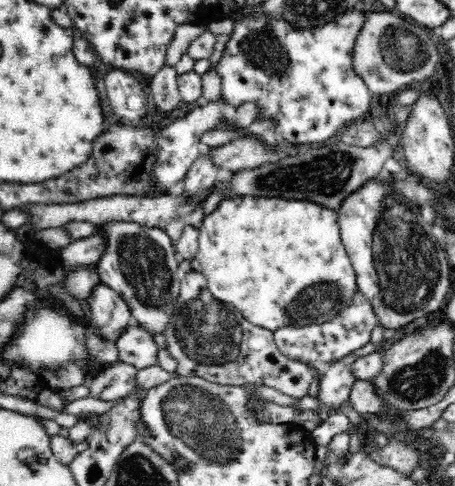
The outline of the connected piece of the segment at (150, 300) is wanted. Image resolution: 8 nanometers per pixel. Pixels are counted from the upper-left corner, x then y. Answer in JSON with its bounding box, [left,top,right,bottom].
[96,222,183,334]

